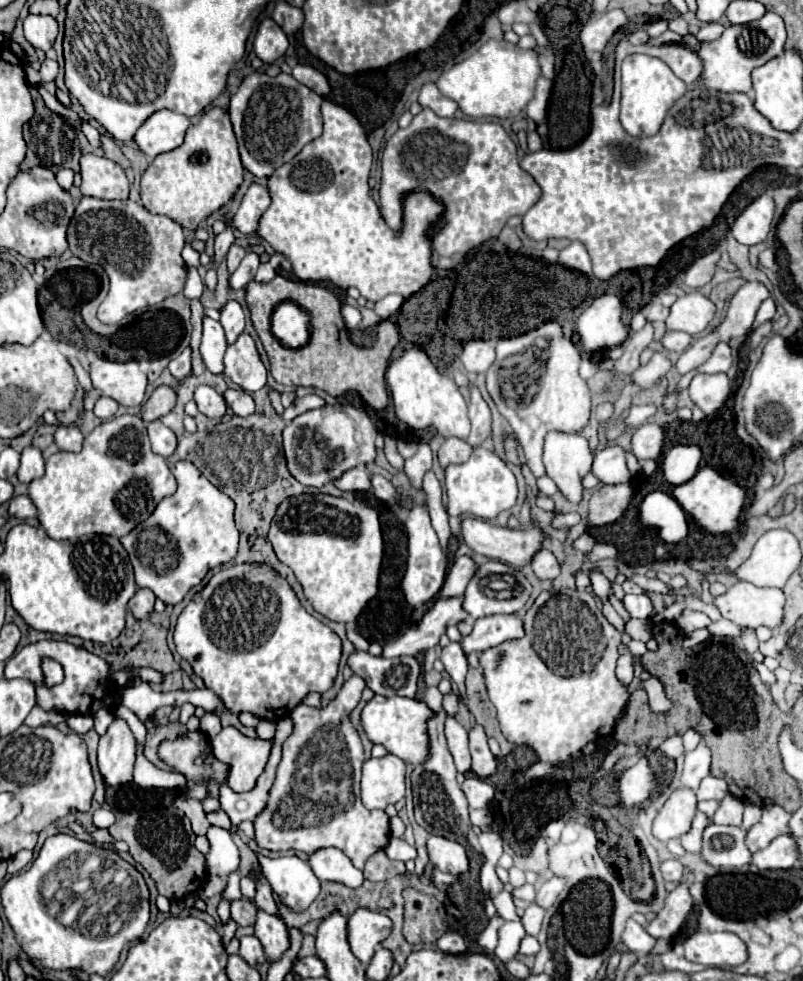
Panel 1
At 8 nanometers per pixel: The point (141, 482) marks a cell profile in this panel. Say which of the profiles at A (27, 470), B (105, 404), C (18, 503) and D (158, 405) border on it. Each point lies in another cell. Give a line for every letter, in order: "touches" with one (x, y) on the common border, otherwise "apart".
A: touches (43, 474)
B: touches (109, 418)
C: touches (33, 504)
D: touches (142, 419)

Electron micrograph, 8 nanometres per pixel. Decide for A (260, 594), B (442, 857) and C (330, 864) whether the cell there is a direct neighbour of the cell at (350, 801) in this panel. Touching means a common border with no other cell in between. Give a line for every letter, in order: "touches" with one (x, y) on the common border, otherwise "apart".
A: touches (295, 707)
B: apart
C: touches (341, 851)

